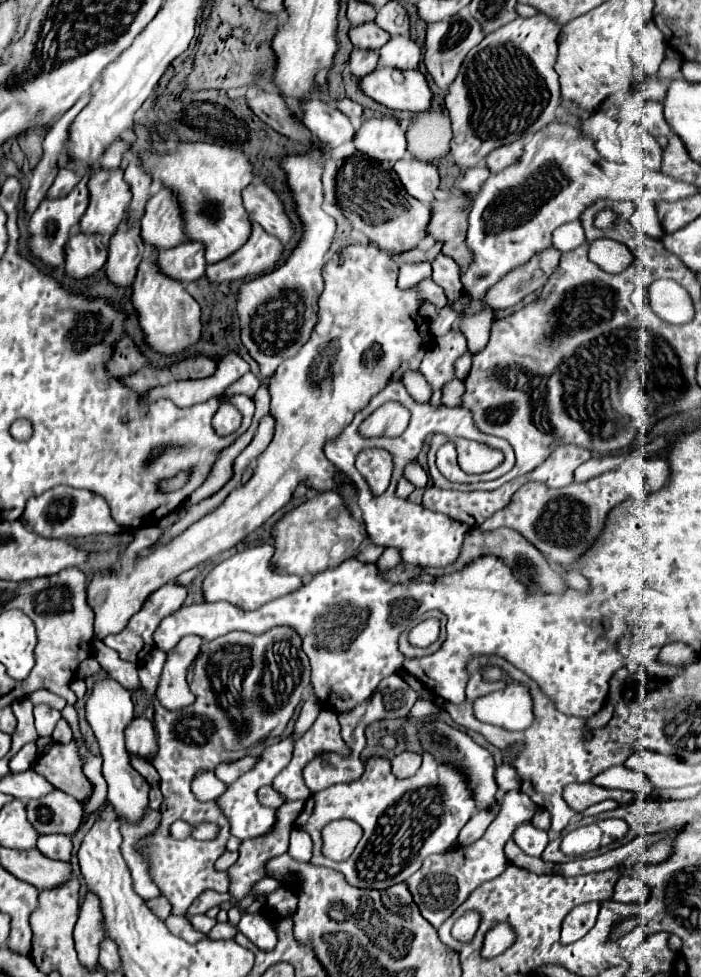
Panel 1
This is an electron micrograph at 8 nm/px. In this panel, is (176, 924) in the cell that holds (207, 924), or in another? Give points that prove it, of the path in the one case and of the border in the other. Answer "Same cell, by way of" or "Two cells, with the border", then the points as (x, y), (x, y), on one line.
Two cells, with the border (186, 916), (187, 921), (189, 921), (189, 923), (193, 926), (193, 929), (195, 929), (195, 931), (204, 933), (206, 936)

